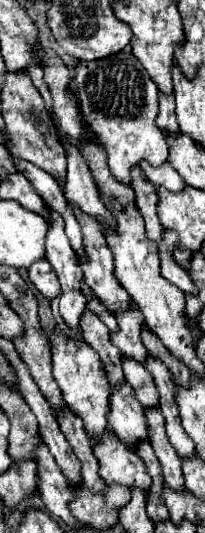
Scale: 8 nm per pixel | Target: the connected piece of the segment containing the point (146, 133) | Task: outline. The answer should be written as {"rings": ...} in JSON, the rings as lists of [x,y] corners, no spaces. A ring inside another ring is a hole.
{"rings":[[[124,50],[104,60],[80,62],[74,72],[80,110],[84,112],[84,120],[94,132],[96,140],[100,140],[114,178],[130,186],[130,170],[142,160],[152,166],[164,164],[168,158],[168,144],[156,126],[158,86],[152,82],[136,56],[132,56],[130,50]]]}

